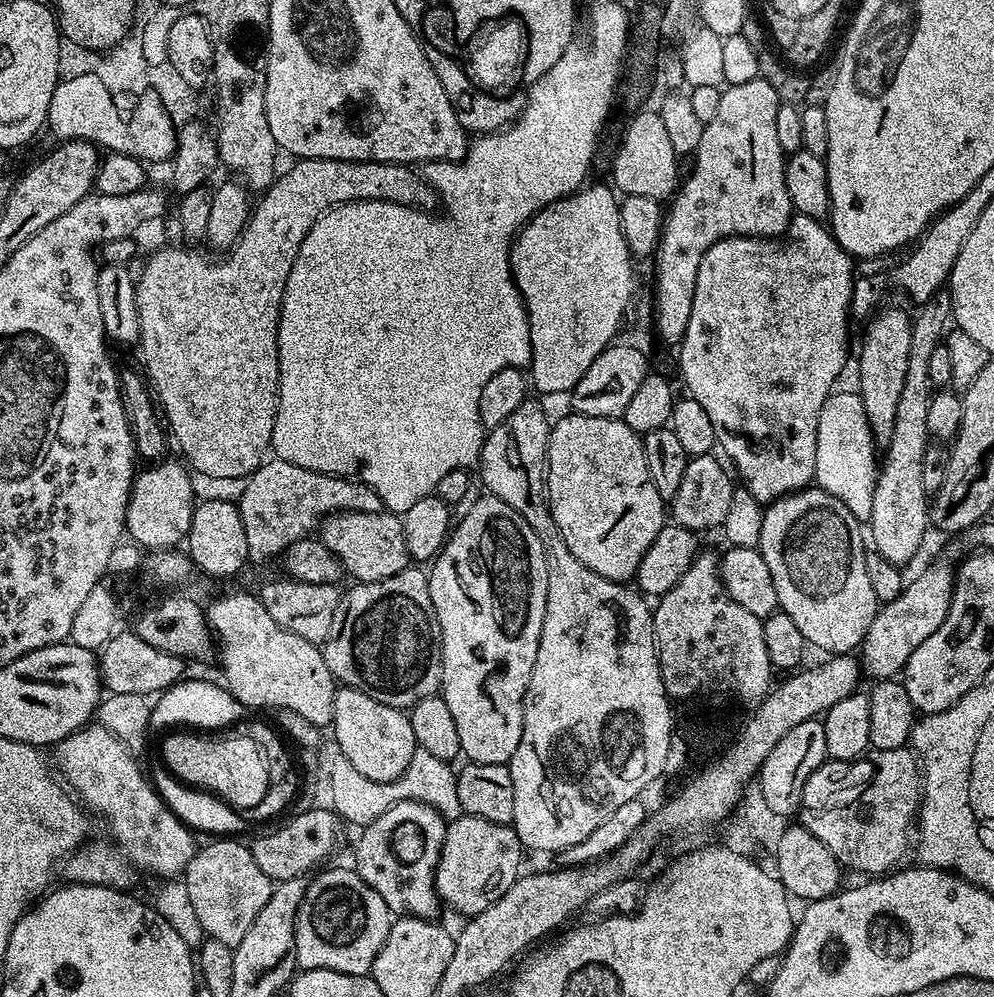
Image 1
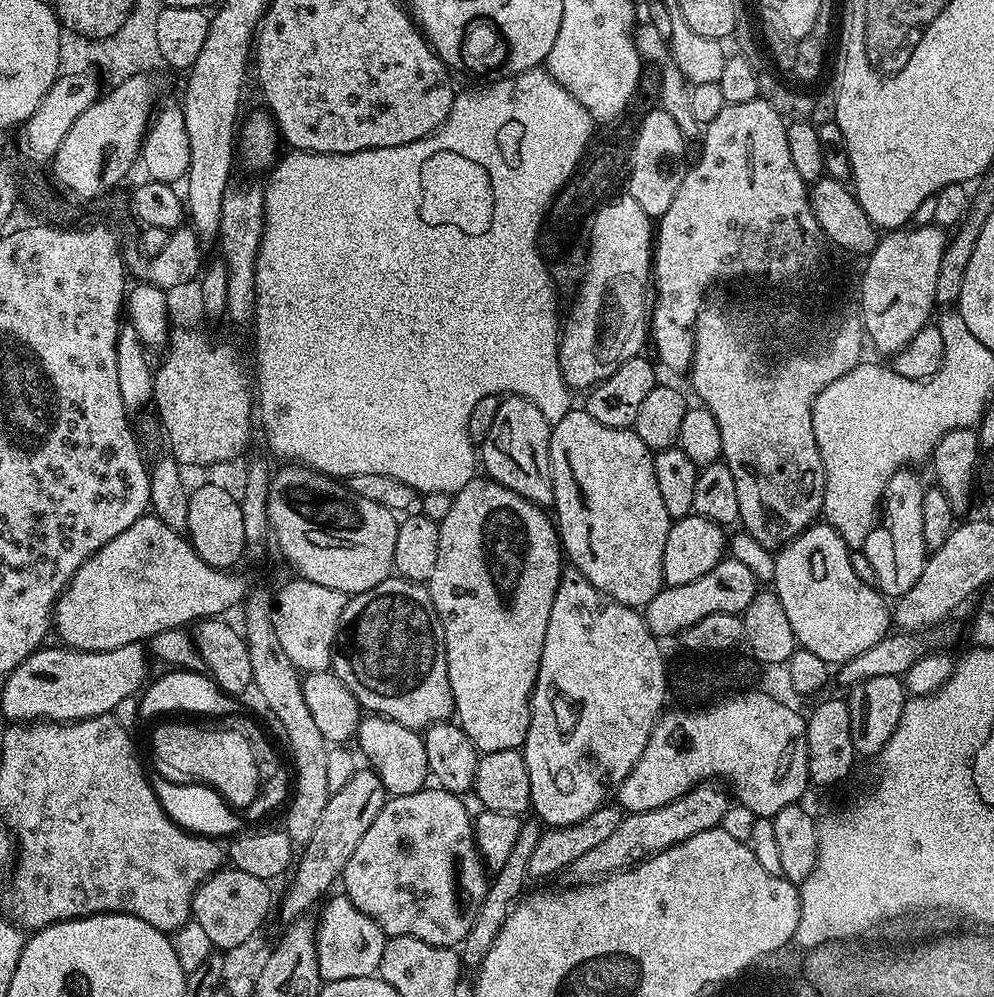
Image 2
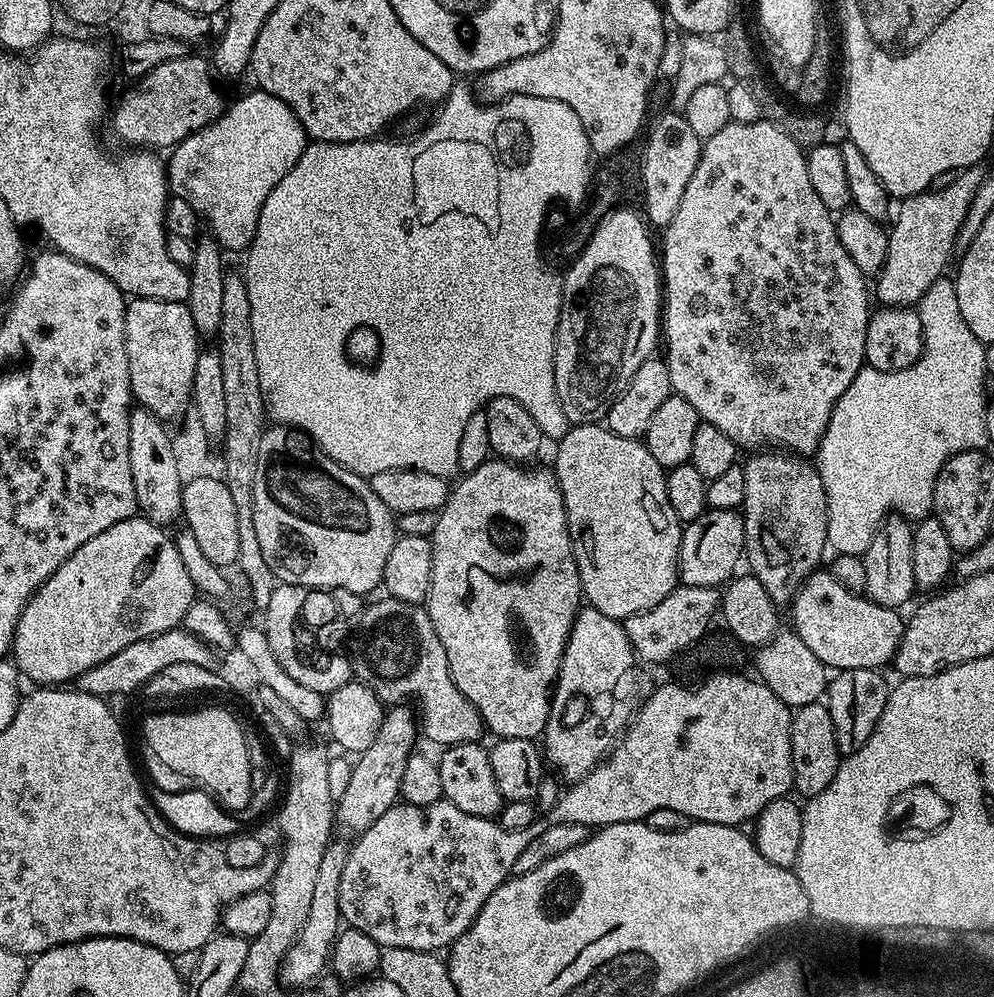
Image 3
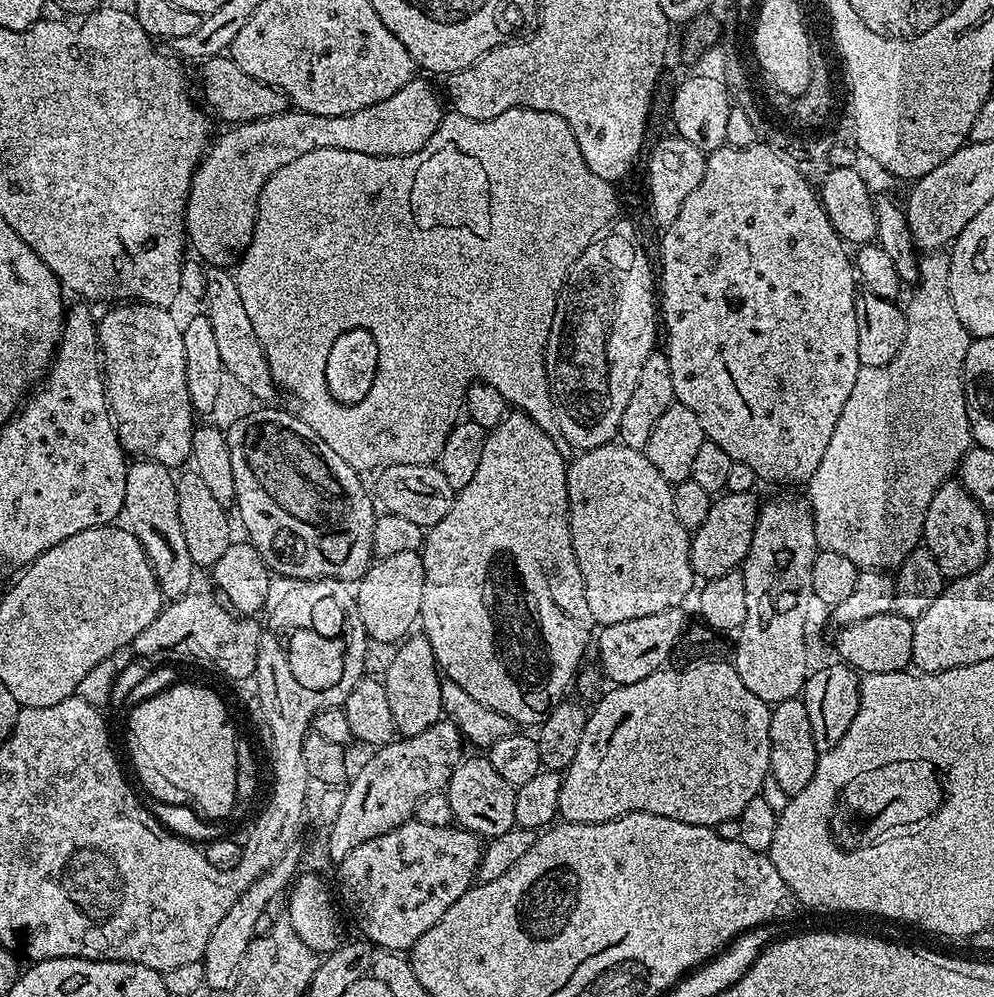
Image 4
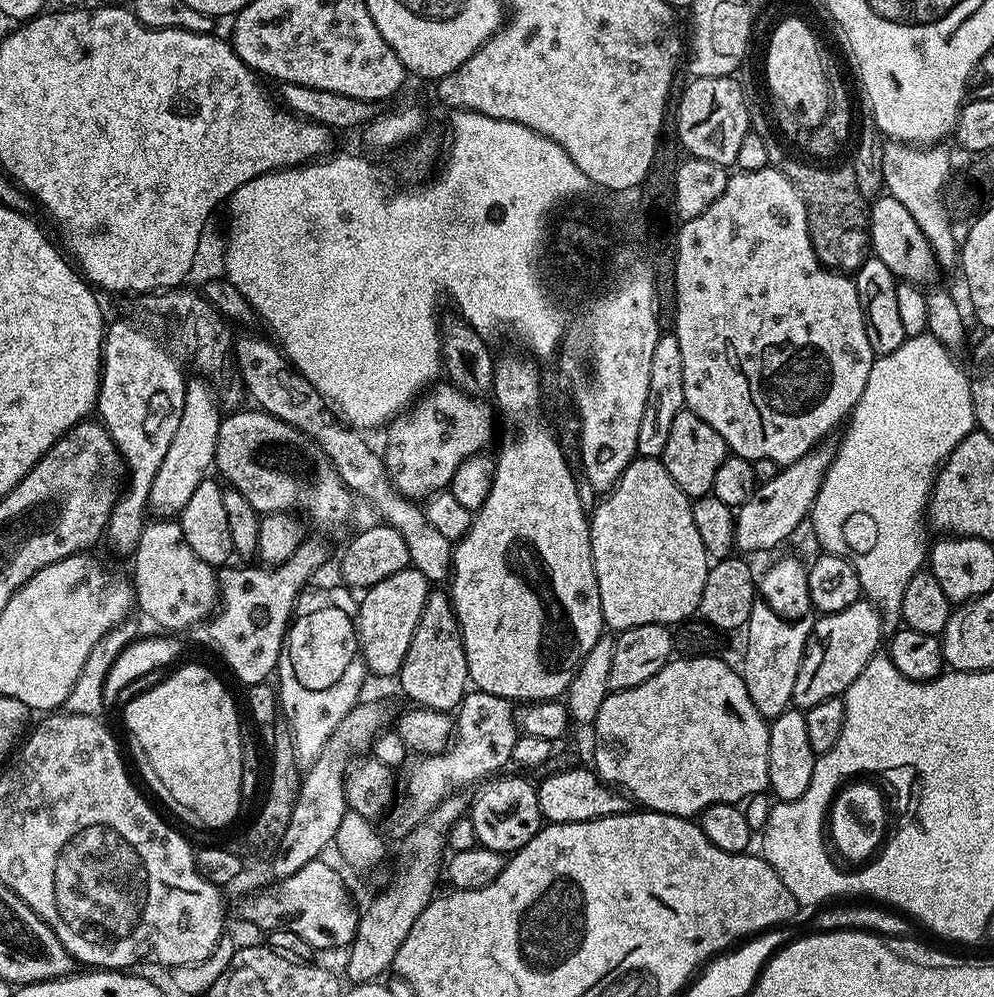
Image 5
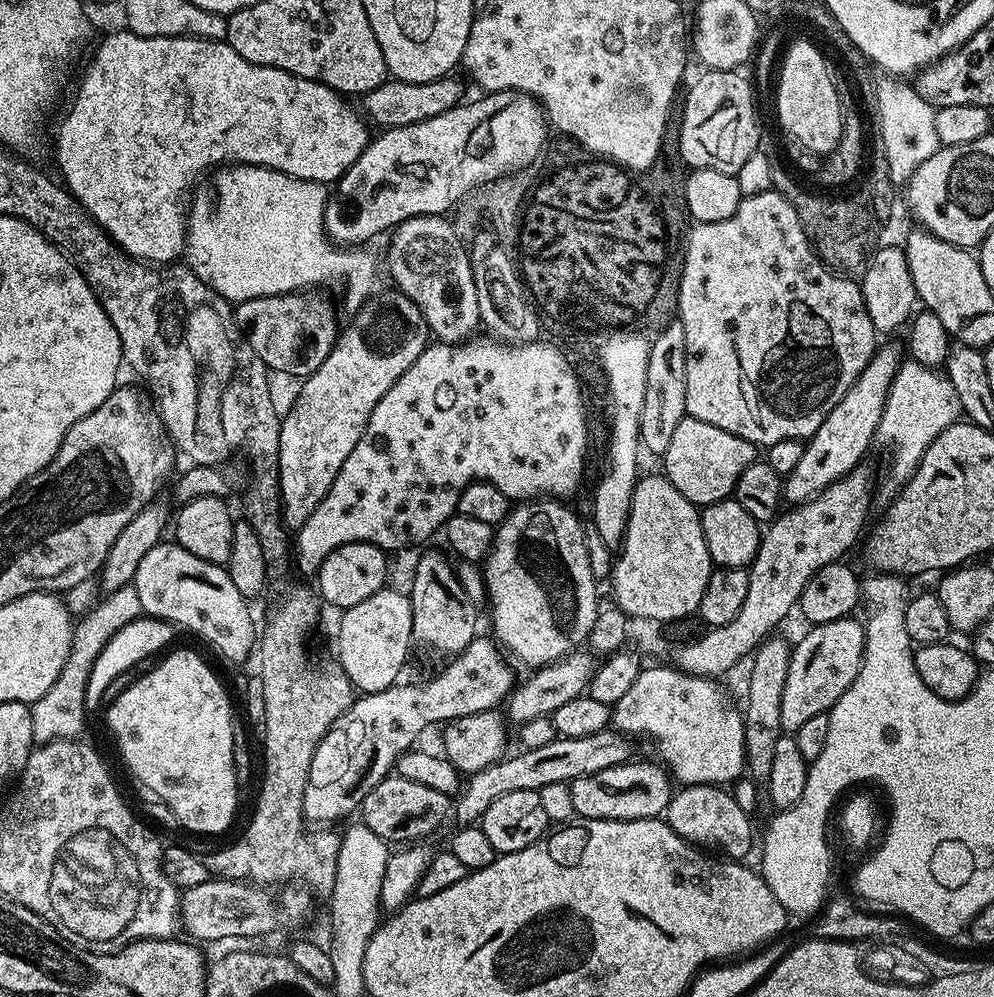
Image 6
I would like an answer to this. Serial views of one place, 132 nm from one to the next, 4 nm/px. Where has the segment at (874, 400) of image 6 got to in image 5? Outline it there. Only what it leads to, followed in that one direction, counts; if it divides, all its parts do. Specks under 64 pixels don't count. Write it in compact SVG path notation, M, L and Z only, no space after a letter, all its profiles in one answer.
M821 443L812 448L798 462L785 464L770 482L759 485L745 504L735 509L735 547L744 552L768 552L776 548L800 523L809 519L812 503L824 481L824 475L834 455L833 445Z

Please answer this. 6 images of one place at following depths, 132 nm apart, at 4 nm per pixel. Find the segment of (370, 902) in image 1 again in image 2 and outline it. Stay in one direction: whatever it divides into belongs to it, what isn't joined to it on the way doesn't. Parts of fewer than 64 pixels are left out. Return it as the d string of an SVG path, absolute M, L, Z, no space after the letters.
M343 894L329 895L323 901L323 906L316 920L316 957L321 981L377 975L386 939L378 922L362 914L362 910L358 910L358 906L354 906L354 902L350 902L350 898Z

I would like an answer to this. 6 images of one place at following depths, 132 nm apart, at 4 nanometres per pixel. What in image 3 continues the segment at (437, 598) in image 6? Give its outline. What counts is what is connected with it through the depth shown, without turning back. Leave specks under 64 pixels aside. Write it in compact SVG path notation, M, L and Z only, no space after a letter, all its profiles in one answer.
M398 704L385 711L382 726L378 726L378 735L364 752L355 757L346 790L335 801L334 824L339 831L340 828L351 834L366 831L401 799L402 774L406 774L406 762L417 747L416 736L418 740L418 716L408 704Z

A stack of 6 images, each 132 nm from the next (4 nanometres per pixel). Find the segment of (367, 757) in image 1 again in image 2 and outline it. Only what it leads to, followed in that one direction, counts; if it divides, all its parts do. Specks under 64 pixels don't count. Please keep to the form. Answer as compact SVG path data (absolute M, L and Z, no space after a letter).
M368 714L361 719L354 737L360 743L359 755L368 756L367 763L378 774L389 797L420 792L429 783L426 746L423 735L415 728L407 728L384 716Z

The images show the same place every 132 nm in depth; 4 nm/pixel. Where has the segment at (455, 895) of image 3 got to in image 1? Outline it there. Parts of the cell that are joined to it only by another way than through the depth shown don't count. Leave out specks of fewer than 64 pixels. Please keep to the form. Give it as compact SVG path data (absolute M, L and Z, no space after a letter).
M418 800L398 801L390 806L380 817L363 825L364 833L356 844L356 864L354 870L374 890L374 894L382 897L382 902L397 917L417 916L423 920L436 920L439 917L442 901L436 892L436 867L442 854L442 842L448 829L446 820L440 812L430 805Z

